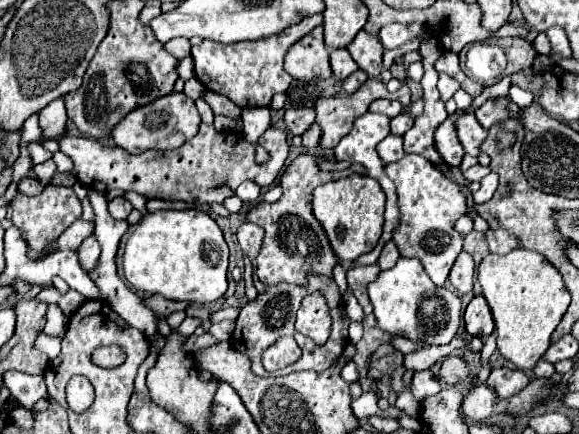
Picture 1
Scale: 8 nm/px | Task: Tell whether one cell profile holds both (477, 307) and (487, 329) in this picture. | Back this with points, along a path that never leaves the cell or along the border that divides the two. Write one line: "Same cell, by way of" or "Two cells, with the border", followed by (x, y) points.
Same cell, by way of (484, 310)

